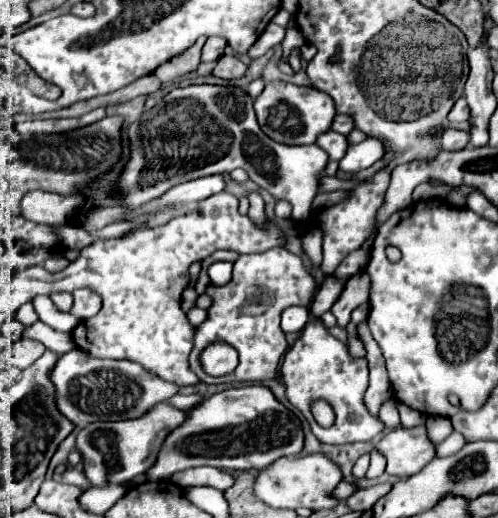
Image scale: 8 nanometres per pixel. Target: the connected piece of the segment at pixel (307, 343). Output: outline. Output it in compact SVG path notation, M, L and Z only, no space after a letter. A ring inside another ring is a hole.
M322 320L308 322L300 338L286 352L282 362L282 380L286 386L288 400L306 416L312 432L316 434L320 442L326 442L326 444L366 442L376 438L386 428L378 418L374 418L368 412L364 404L364 392L368 388L368 360L354 358L348 352L348 344L332 336L328 328L322 324ZM314 400L326 400L332 406L336 420L330 428L322 428L314 420L312 416Z

